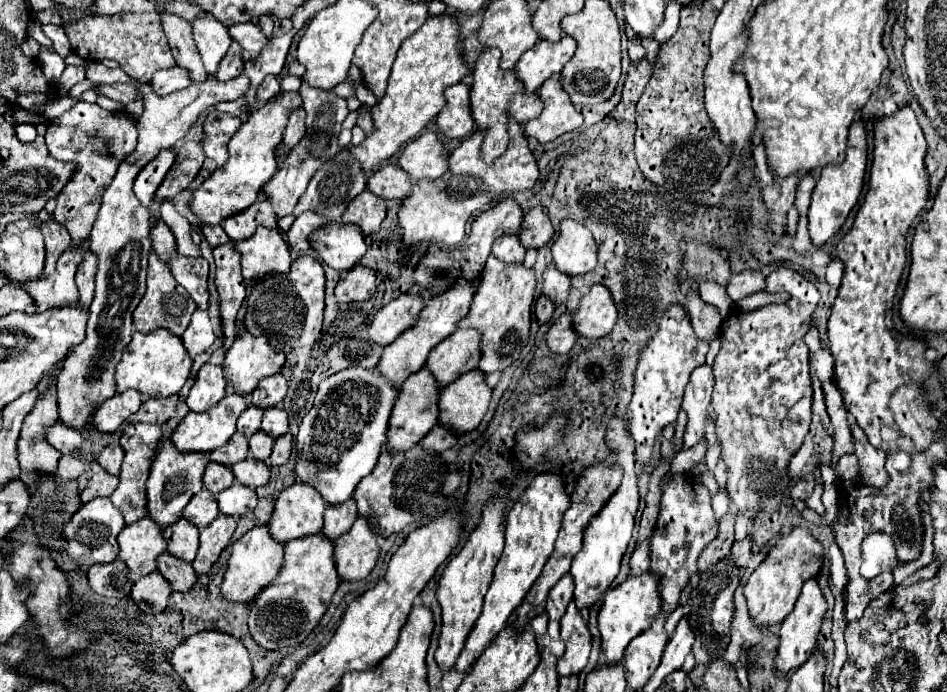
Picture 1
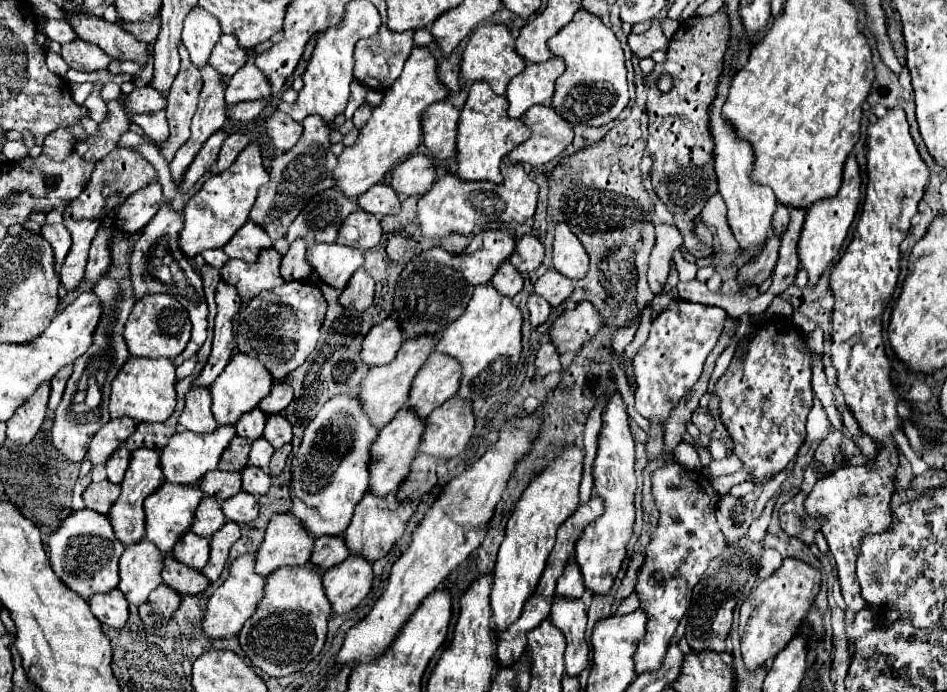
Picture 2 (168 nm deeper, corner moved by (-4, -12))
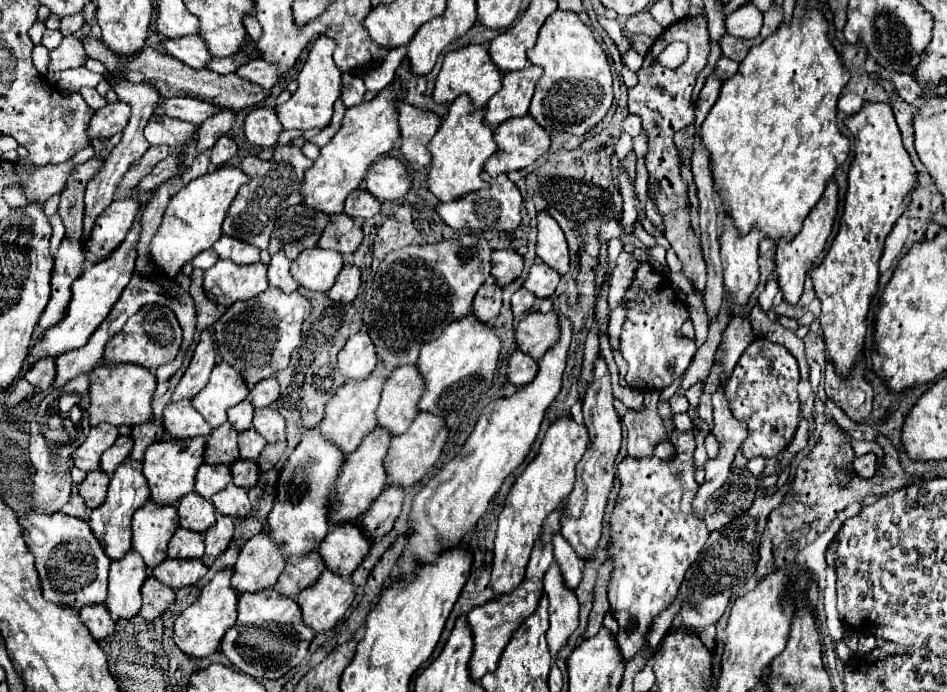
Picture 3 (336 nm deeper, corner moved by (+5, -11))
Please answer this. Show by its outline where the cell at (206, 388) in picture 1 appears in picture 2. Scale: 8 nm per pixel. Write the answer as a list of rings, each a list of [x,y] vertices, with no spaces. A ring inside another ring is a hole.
[[[196,387],[186,393],[186,405],[180,415],[178,425],[194,433],[212,433],[216,431],[218,423],[210,411],[212,397],[208,387]]]

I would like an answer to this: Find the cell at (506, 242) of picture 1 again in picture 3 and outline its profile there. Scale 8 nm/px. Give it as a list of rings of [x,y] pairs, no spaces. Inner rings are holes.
[[[487,280],[479,288],[479,292],[473,300],[475,316],[479,316],[479,320],[487,322],[499,314],[501,306],[503,306],[503,288],[495,280]]]

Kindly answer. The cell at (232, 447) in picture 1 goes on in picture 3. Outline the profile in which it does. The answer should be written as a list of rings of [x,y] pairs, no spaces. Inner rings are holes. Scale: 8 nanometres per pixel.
[[[227,422],[209,434],[207,448],[205,448],[205,462],[211,466],[215,464],[231,466],[235,460],[239,460],[237,432]]]

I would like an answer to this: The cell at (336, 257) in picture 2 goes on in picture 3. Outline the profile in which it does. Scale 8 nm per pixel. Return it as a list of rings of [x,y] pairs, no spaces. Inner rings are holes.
[[[319,246],[303,250],[291,264],[291,274],[295,280],[309,288],[327,292],[333,284],[337,274],[343,268],[343,256],[335,250],[323,250]]]

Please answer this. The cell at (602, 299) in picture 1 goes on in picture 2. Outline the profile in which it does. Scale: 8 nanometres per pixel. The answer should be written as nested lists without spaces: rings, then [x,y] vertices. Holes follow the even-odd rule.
[[[588,301],[578,303],[572,311],[558,315],[550,327],[550,341],[556,345],[558,353],[580,351],[586,341],[590,341],[602,327],[600,315]]]

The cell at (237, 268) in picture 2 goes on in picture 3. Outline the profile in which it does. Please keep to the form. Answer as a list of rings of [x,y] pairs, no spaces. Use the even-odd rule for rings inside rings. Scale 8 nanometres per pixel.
[[[219,260],[205,270],[203,288],[209,300],[231,306],[237,300],[249,300],[269,288],[267,264],[261,260],[249,266],[233,264],[231,260]]]

